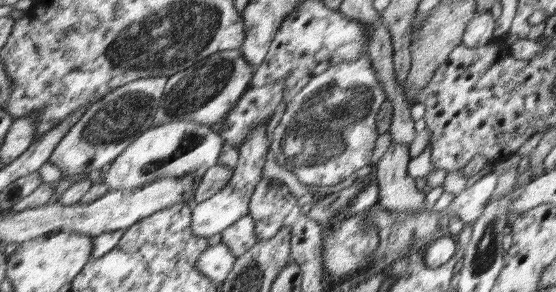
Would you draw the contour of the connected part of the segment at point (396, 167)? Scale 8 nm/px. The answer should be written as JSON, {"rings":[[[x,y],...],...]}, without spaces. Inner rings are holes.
{"rings":[[[395,144],[390,147],[376,166],[378,179],[378,204],[388,211],[420,211],[424,209],[424,196],[418,198],[414,180],[408,178],[409,144]]]}

